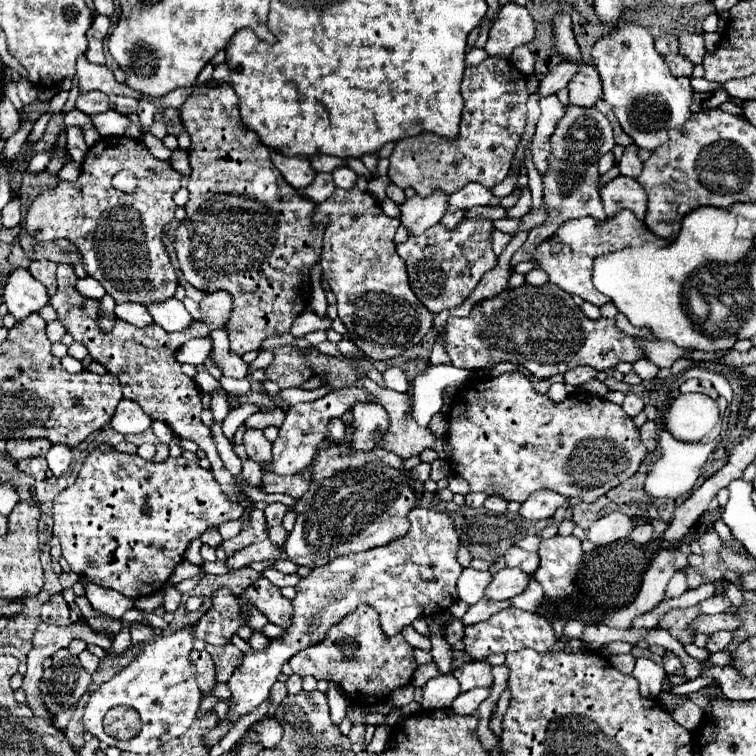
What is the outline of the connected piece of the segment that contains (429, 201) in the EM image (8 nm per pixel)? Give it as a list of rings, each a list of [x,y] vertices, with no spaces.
[[[434,192],[428,198],[414,196],[402,204],[398,220],[408,230],[410,236],[422,234],[440,222],[440,218],[446,212],[446,202],[448,196],[442,192]]]

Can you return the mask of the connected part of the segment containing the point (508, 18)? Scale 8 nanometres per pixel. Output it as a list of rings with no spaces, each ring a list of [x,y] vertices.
[[[508,2],[500,10],[496,22],[492,24],[484,50],[490,56],[510,58],[516,46],[530,44],[532,38],[534,38],[534,20],[530,12],[524,6]]]

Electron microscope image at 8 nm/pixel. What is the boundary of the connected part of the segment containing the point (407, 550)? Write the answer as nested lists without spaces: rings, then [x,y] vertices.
[[[414,508],[408,514],[408,520],[410,530],[404,538],[360,554],[334,558],[322,568],[312,568],[312,572],[294,586],[296,596],[292,600],[292,624],[282,636],[272,638],[268,648],[242,654],[242,664],[228,680],[234,704],[230,706],[228,718],[220,720],[218,726],[208,732],[208,744],[216,744],[224,734],[228,734],[240,716],[252,712],[268,698],[270,688],[282,672],[282,664],[286,660],[290,660],[300,650],[326,640],[328,630],[344,616],[354,612],[358,604],[368,604],[378,612],[382,632],[390,638],[402,632],[404,626],[410,626],[416,618],[444,614],[458,600],[456,580],[462,568],[456,560],[456,550],[460,540],[452,518],[446,512]]]

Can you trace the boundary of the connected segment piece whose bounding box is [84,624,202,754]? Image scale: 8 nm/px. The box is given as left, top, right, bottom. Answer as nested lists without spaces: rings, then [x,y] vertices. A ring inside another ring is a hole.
[[[194,624],[148,642],[122,672],[118,672],[112,680],[104,682],[94,694],[90,694],[90,700],[84,710],[84,728],[98,740],[106,742],[108,746],[142,754],[154,752],[168,740],[182,736],[196,720],[196,710],[202,700],[202,694],[194,680],[194,666],[190,664],[190,652],[194,640],[190,634],[192,628]],[[118,704],[134,708],[142,718],[142,732],[128,742],[110,738],[102,728],[104,714]]]

